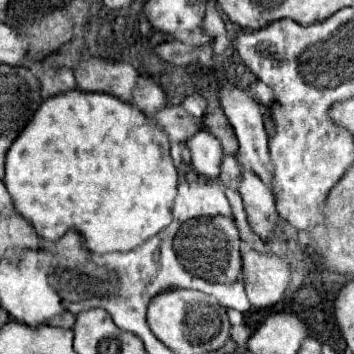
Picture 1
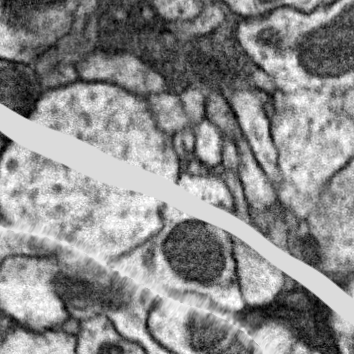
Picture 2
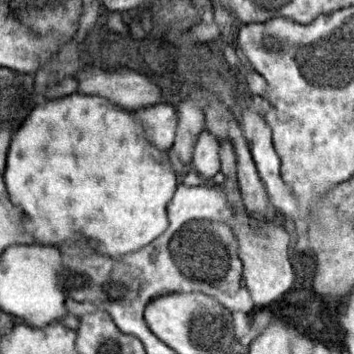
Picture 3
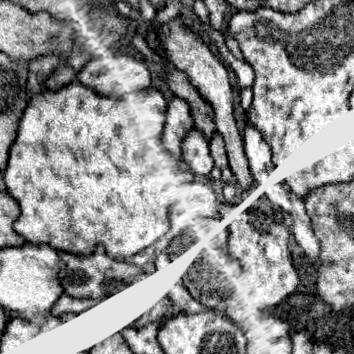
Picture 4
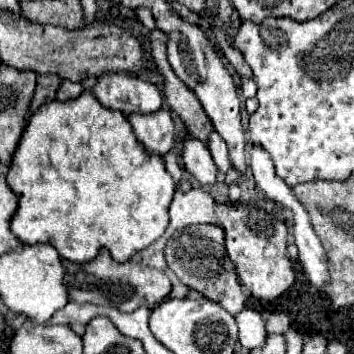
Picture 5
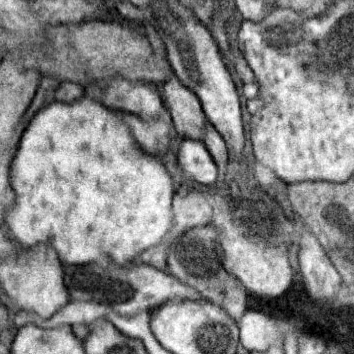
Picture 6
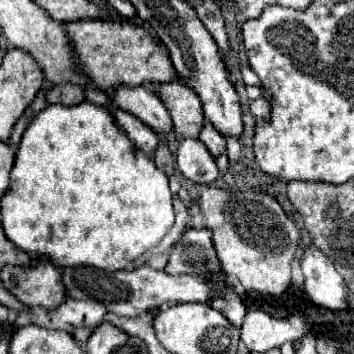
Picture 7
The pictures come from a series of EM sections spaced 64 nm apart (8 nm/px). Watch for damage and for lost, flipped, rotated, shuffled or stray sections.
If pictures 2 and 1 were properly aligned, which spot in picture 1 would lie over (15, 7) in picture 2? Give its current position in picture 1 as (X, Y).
(18, 11)

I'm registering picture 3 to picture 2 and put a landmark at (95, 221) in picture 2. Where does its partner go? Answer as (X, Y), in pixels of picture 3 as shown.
(105, 216)

